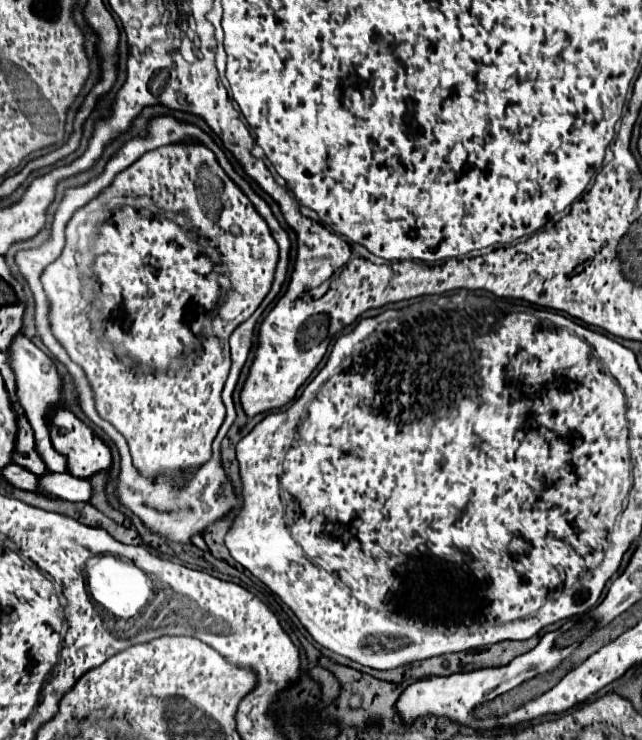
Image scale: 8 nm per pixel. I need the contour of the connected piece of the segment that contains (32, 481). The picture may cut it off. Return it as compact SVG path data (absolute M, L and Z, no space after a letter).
M11 463L11 467L7 465L7 469L3 469L3 475L5 475L5 479L7 479L11 485L15 485L15 487L19 487L19 489L25 489L25 491L35 491L35 493L39 493L37 475L33 475L31 471L27 471L27 469Z

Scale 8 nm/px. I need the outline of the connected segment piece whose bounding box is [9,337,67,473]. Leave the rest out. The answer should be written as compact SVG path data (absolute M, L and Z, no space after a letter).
M17 337L13 341L13 347L11 347L9 355L11 355L11 365L13 365L13 371L15 371L15 379L17 379L17 397L19 397L19 403L23 405L23 409L25 409L25 415L27 415L33 431L35 431L37 451L43 457L49 471L65 473L67 471L67 461L53 449L53 443L51 443L51 437L49 437L49 431L47 431L47 411L51 411L51 407L65 407L57 367L51 361L51 357L45 355L39 347L35 347L27 337Z

